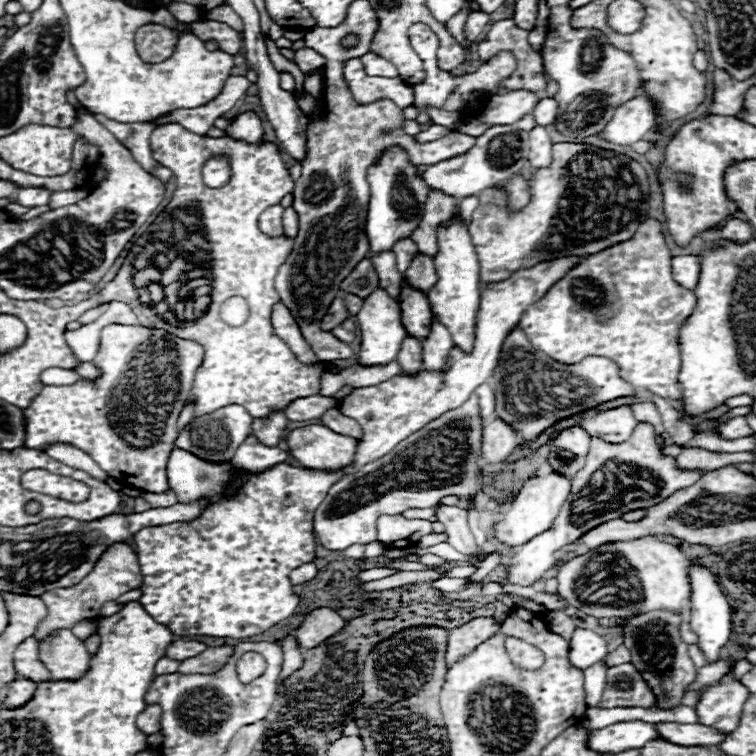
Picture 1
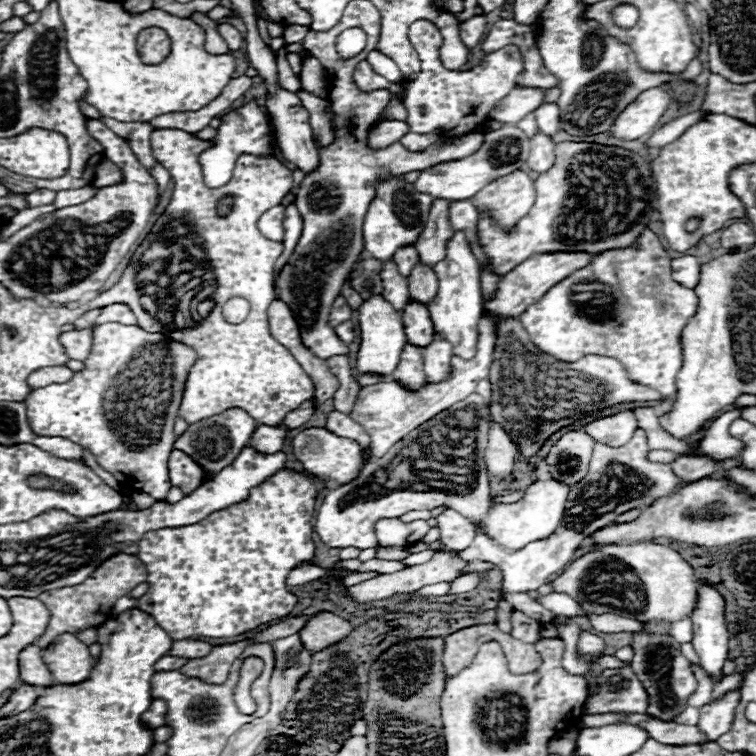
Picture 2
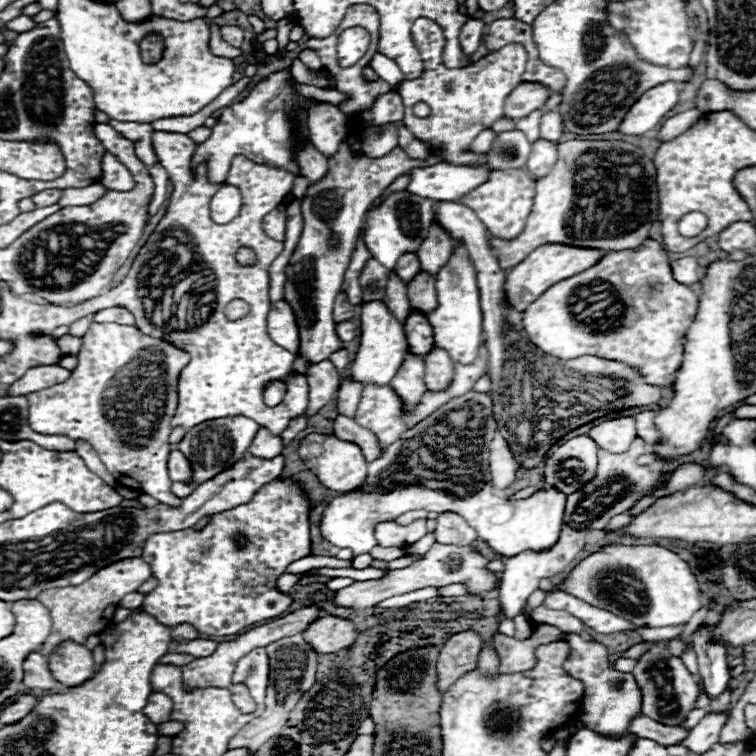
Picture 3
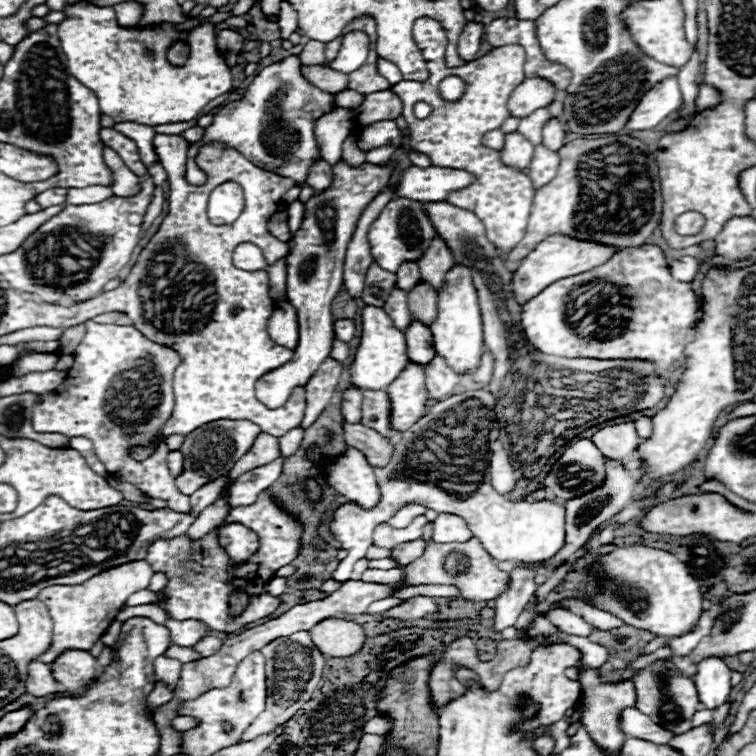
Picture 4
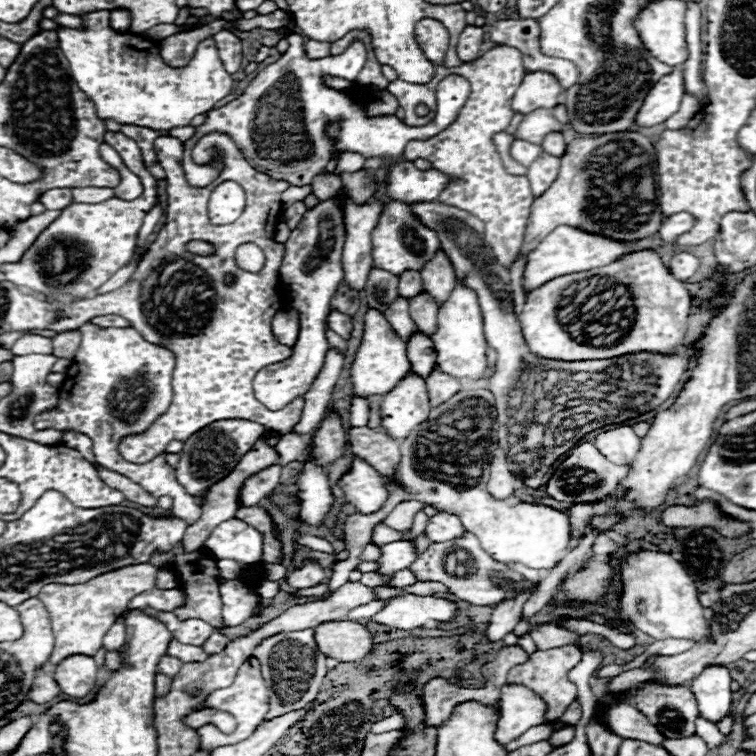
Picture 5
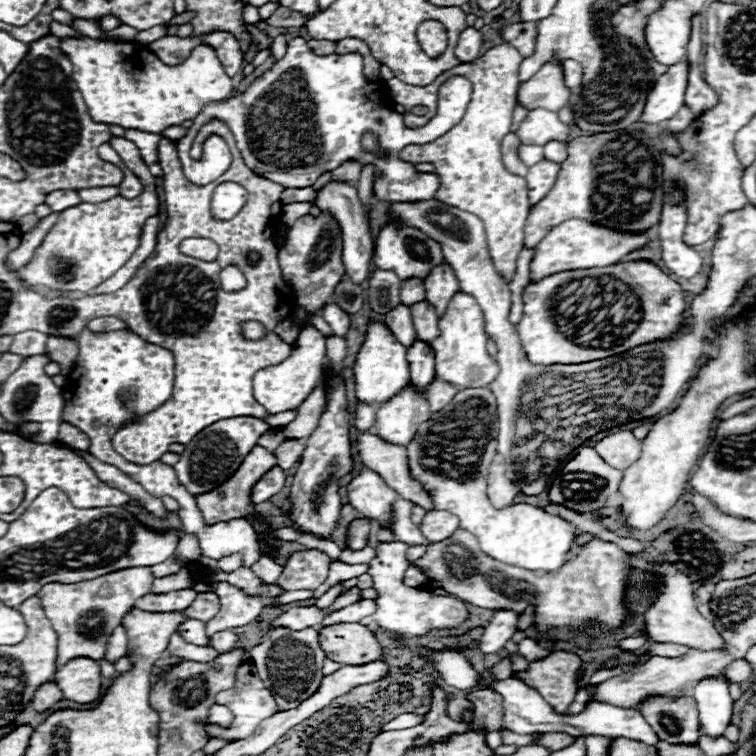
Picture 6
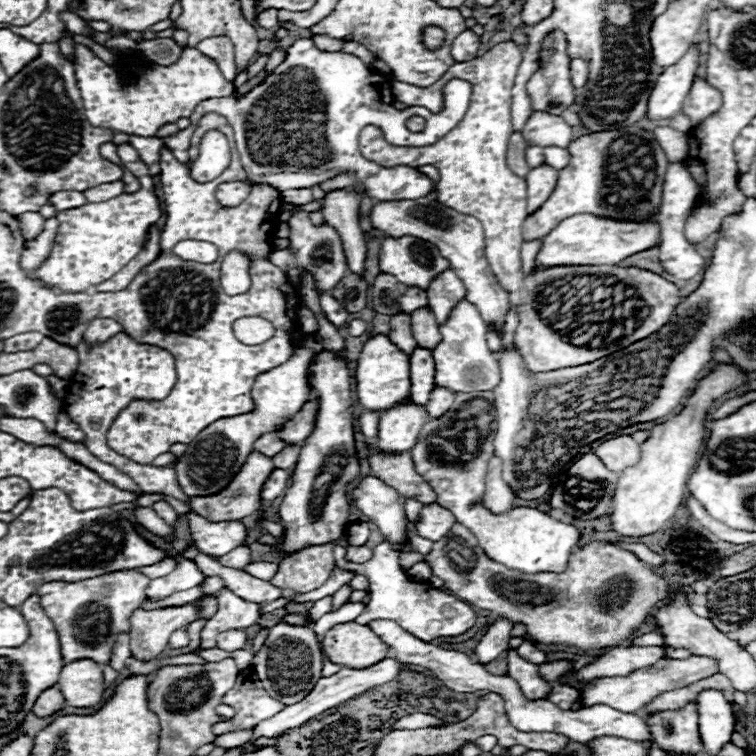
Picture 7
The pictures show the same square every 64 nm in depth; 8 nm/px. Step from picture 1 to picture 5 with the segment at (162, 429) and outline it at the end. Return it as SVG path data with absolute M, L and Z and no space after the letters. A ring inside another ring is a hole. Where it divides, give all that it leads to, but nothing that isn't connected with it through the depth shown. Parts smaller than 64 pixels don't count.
M86 322L80 332L80 348L66 372L64 384L60 386L60 404L54 412L38 416L34 420L34 428L42 430L52 426L56 430L86 434L94 444L92 448L98 464L128 476L154 498L170 496L174 500L172 512L188 526L194 524L200 518L200 506L194 502L194 496L186 494L182 486L178 486L174 468L166 464L164 454L146 464L132 464L116 450L118 440L124 434L146 430L160 414L168 410L172 400L172 370L176 364L174 354L168 348L150 344L134 328L98 328Z

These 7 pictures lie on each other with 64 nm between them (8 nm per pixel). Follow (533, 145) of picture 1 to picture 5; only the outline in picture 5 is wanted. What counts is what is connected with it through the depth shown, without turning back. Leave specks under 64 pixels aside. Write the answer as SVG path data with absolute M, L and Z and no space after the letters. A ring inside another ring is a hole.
M542 152L536 162L528 168L528 182L530 182L530 190L534 194L534 198L542 196L550 184L556 180L558 176L558 170L560 170L560 158L552 158L550 154Z

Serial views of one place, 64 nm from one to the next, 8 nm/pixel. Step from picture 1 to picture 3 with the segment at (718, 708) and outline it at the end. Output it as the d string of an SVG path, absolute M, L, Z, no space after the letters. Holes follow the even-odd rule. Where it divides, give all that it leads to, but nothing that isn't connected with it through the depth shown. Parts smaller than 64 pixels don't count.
M708 714L698 726L694 726L690 730L690 734L678 742L682 746L686 746L688 750L694 750L694 754L704 754L706 750L710 750L710 746L714 746L720 738L722 726L726 722L726 714Z

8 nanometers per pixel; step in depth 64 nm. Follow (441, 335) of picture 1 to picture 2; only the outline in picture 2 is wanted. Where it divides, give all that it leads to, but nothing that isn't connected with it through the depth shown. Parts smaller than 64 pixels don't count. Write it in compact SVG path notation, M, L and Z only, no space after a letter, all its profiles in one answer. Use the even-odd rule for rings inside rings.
M438 334L434 338L434 342L422 350L422 358L424 358L426 382L442 382L442 380L446 380L450 376L452 348Z

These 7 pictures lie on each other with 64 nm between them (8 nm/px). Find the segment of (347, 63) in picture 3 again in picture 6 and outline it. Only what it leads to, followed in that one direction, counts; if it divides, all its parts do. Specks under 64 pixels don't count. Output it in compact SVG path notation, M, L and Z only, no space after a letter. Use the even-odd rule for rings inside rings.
M298 36L288 42L286 56L266 74L256 78L244 94L216 102L214 106L206 106L206 110L194 118L186 138L180 138L176 146L180 146L180 152L190 152L192 140L200 126L212 118L218 118L230 126L246 166L258 176L284 188L312 186L322 174L336 170L348 160L356 160L362 166L374 166L372 190L378 200L430 200L440 184L438 174L418 172L412 164L396 158L398 150L410 144L432 142L453 128L463 118L470 94L472 84L466 78L448 78L440 88L438 114L426 126L410 129L404 126L404 114L392 110L386 82L370 82L364 76L364 62L360 54L318 56L310 50L308 40ZM366 130L378 134L380 144L392 154L388 160L376 158L362 150L360 138Z

